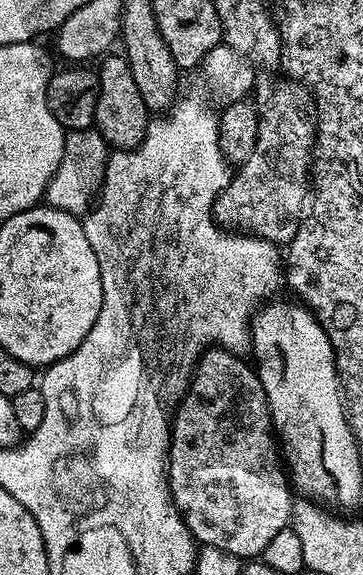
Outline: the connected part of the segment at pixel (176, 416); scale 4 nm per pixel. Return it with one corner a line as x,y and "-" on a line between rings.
218,346
212,347
200,356
191,378
191,384
173,412
171,450
167,461
167,482
171,485
171,499
175,502
175,509
179,511
179,515
182,516
187,524
187,529
200,545
216,547
240,558
259,558
262,557
265,546
269,546
271,539
277,535
277,530
288,527
291,523
293,515
291,490
293,491
293,488
289,483
289,476
285,471
284,461
281,459
281,448
273,431
271,411
267,405
265,390
259,381
258,371
248,361
247,365
243,359
242,355
228,352
227,349

